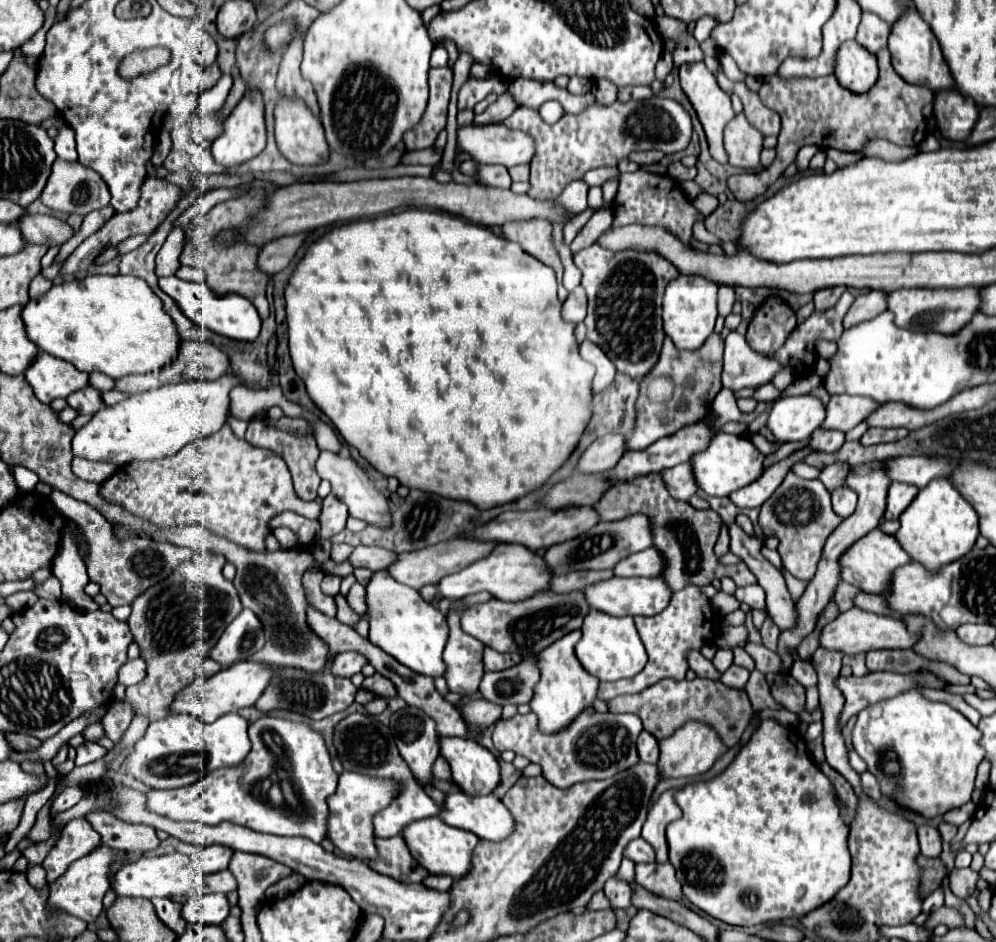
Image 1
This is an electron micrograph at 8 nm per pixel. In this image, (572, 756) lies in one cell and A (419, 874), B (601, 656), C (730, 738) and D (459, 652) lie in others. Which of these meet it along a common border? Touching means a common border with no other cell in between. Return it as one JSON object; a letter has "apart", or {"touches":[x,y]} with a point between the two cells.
{"A":"apart","B":"apart","C":{"touches":[631,713]},"D":"apart"}

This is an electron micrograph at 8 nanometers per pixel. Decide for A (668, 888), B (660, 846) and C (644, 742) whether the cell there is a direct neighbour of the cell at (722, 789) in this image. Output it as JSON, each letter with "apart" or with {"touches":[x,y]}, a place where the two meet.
{"A":{"touches":[676,877]},"B":{"touches":[671,822]},"C":"apart"}

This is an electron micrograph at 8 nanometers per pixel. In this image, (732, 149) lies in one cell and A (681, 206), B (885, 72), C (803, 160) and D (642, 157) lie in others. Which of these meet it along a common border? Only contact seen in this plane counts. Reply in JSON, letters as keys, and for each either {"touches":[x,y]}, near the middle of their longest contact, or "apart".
{"A":"apart","B":{"touches":[749,170]},"C":"apart","D":"apart"}

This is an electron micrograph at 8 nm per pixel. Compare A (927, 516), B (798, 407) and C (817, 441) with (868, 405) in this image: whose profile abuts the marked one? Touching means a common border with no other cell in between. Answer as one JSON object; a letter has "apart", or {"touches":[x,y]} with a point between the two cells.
{"A":"apart","B":{"touches":[825,415]},"C":{"touches":[833,429]}}

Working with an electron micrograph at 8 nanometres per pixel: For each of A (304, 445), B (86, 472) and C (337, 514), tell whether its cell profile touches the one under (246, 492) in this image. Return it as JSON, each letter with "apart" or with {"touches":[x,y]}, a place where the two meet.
{"A":{"touches":[285,465]},"B":{"touches":[111,476]},"C":{"touches":[320,511]}}

